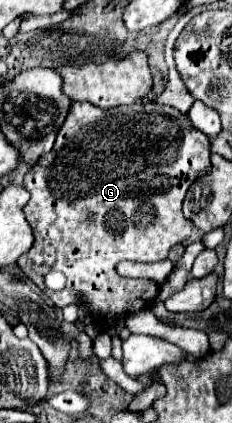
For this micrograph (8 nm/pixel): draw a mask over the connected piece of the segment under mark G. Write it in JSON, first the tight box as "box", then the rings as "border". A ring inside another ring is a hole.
{"box":[17,101,211,333],"border":[[[75,101],[57,135],[53,151],[39,157],[25,175],[25,187],[31,193],[31,199],[23,211],[33,229],[35,243],[17,259],[17,265],[55,307],[85,307],[101,333],[135,311],[151,309],[159,295],[159,285],[153,279],[121,277],[117,275],[115,265],[123,259],[145,263],[163,261],[173,245],[183,243],[191,235],[193,223],[183,217],[181,203],[191,183],[211,169],[209,155],[211,141],[207,135],[191,127],[187,115],[173,107],[155,101],[137,101],[115,109],[99,109],[87,101]],[[51,269],[65,273],[67,285],[63,291],[51,291],[45,287],[43,279]]]}

